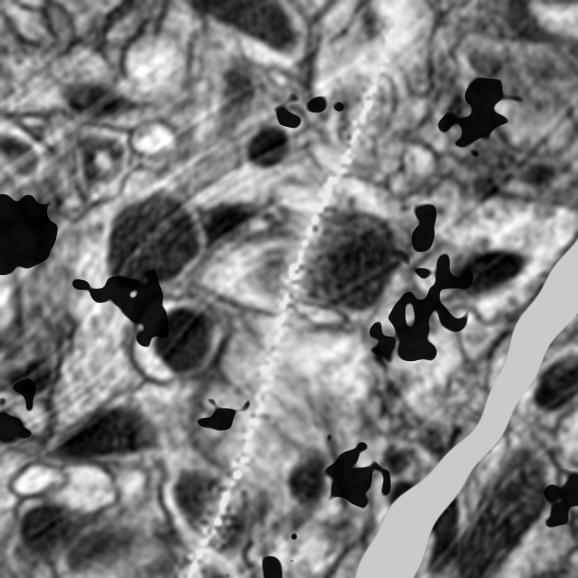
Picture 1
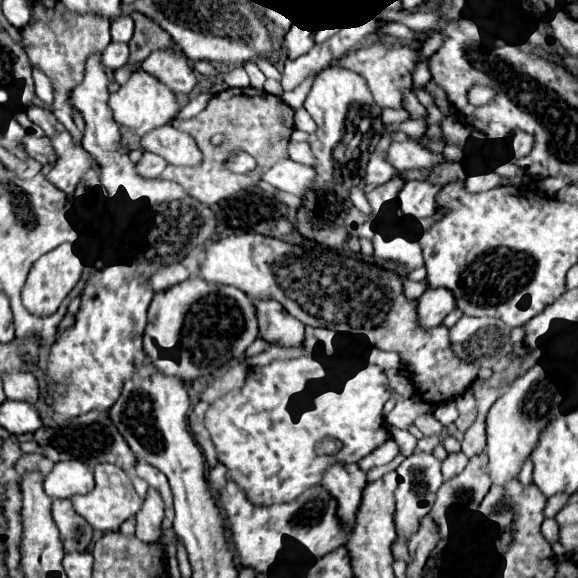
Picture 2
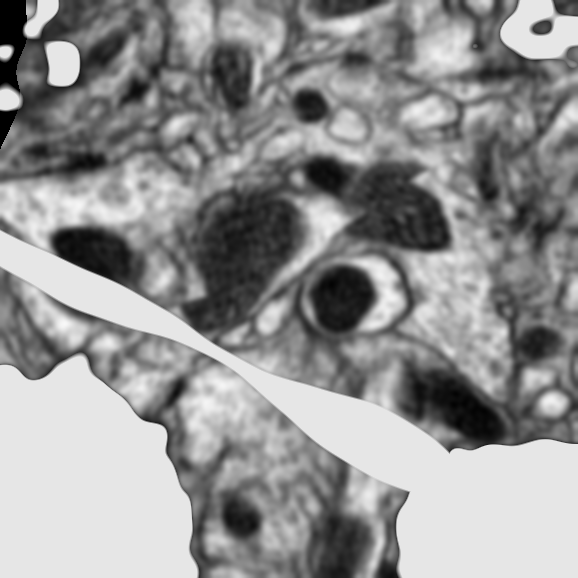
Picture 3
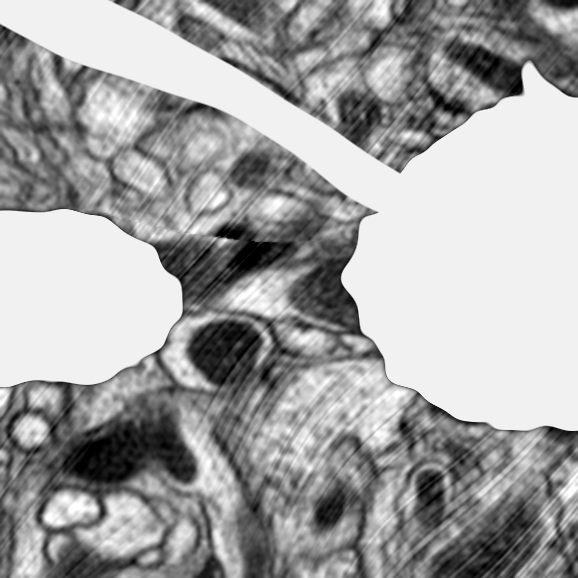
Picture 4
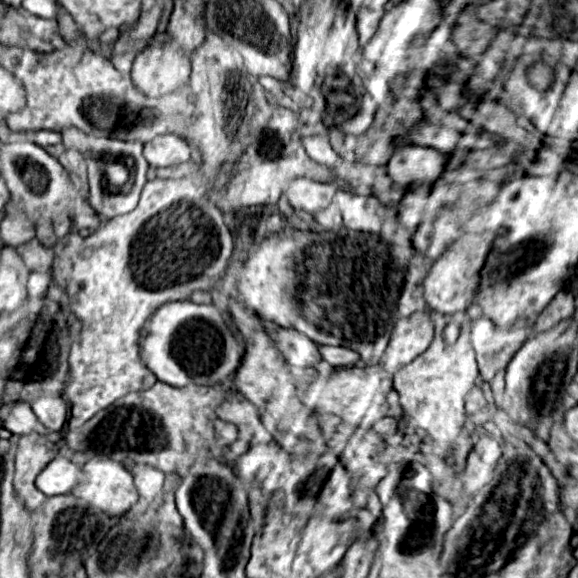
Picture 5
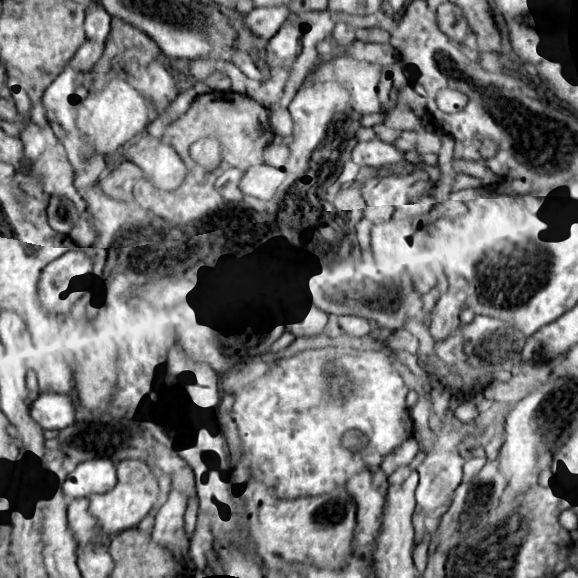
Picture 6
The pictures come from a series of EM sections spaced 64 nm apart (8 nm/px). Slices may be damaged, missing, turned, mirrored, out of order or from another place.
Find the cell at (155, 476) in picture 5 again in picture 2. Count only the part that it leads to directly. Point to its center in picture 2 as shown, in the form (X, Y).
(149, 526)

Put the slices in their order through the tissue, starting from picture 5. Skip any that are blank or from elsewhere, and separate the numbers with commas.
5, 1, 3, 4, 2, 6

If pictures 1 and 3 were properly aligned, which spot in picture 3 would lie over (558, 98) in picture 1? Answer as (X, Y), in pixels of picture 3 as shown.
(26, 87)

